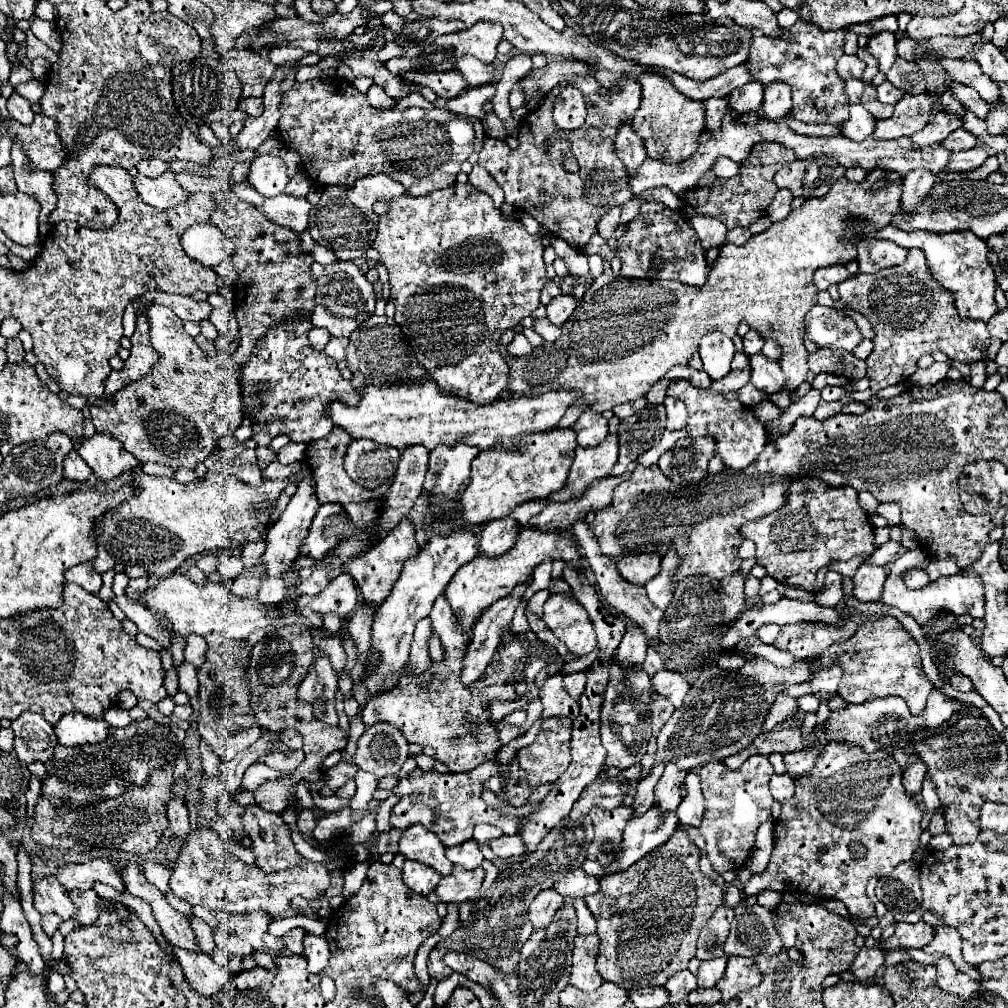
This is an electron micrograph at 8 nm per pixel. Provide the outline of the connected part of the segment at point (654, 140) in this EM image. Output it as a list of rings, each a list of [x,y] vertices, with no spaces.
[[[642,74],[638,82],[642,84],[642,102],[632,118],[632,130],[644,140],[648,156],[666,160],[668,164],[678,164],[692,156],[698,150],[704,130],[704,102],[684,98],[666,78],[656,74]]]

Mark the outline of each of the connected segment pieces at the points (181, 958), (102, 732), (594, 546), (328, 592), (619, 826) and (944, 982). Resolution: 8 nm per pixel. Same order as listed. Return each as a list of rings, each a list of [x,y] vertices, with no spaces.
[[[168,942],[168,946],[178,956],[178,962],[184,970],[184,976],[194,990],[198,990],[204,996],[212,996],[220,988],[226,986],[226,974],[208,954],[184,952],[182,948],[174,948],[174,944],[170,944],[170,942]]]
[[[74,712],[62,716],[62,720],[58,720],[58,724],[54,726],[54,732],[60,744],[82,746],[90,742],[102,742],[108,734],[108,728],[110,724],[104,720],[94,720]]]
[[[576,522],[576,524],[572,526],[572,530],[574,530],[574,536],[576,536],[578,544],[580,544],[582,550],[584,550],[584,556],[586,556],[590,568],[592,568],[594,574],[596,574],[596,582],[598,582],[598,586],[600,586],[600,592],[602,592],[604,600],[606,600],[610,606],[614,606],[618,612],[622,612],[624,616],[628,616],[630,620],[634,618],[634,622],[644,628],[646,636],[648,636],[652,642],[658,642],[658,628],[660,628],[660,620],[662,620],[664,612],[658,610],[658,608],[654,608],[654,606],[648,602],[644,586],[626,584],[626,580],[622,580],[622,576],[618,576],[616,560],[614,560],[614,558],[608,558],[608,556],[604,556],[604,554],[600,552],[598,542],[596,542],[596,538],[594,538],[594,534],[590,532],[590,528],[588,528],[586,522]]]
[[[338,574],[322,592],[314,596],[300,596],[296,600],[300,606],[310,606],[320,614],[338,614],[340,618],[348,618],[358,602],[358,590],[350,574]]]
[[[594,806],[590,810],[592,824],[596,826],[598,838],[588,844],[588,860],[596,860],[602,866],[608,866],[614,860],[614,854],[620,850],[620,840],[624,826],[632,814],[632,808],[618,806],[614,810],[604,810]]]
[[[907,948],[901,949],[904,954],[911,956],[914,961],[921,964],[934,964],[938,968],[938,986],[950,994],[958,994],[964,998],[972,998],[976,994],[982,994],[980,984],[970,980],[966,974],[954,968],[954,964],[946,956],[930,956],[922,949]]]

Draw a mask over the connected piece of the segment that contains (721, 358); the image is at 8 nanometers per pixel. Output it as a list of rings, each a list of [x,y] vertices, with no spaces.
[[[722,332],[706,334],[700,340],[700,358],[704,362],[706,374],[716,380],[720,376],[726,376],[730,370],[730,362],[734,358],[734,344],[732,338],[728,338]]]

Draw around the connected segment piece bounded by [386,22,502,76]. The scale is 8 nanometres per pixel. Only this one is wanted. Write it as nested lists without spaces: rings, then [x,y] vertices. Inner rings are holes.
[[[478,22],[468,30],[462,32],[454,32],[454,34],[446,34],[436,38],[432,44],[428,46],[412,46],[408,50],[404,50],[404,56],[400,58],[392,58],[386,62],[388,70],[394,74],[402,74],[406,70],[412,70],[416,64],[416,70],[420,72],[448,72],[454,68],[454,64],[462,58],[462,56],[474,56],[482,62],[492,62],[496,58],[496,44],[502,40],[502,26],[500,24],[488,24],[488,22]]]

